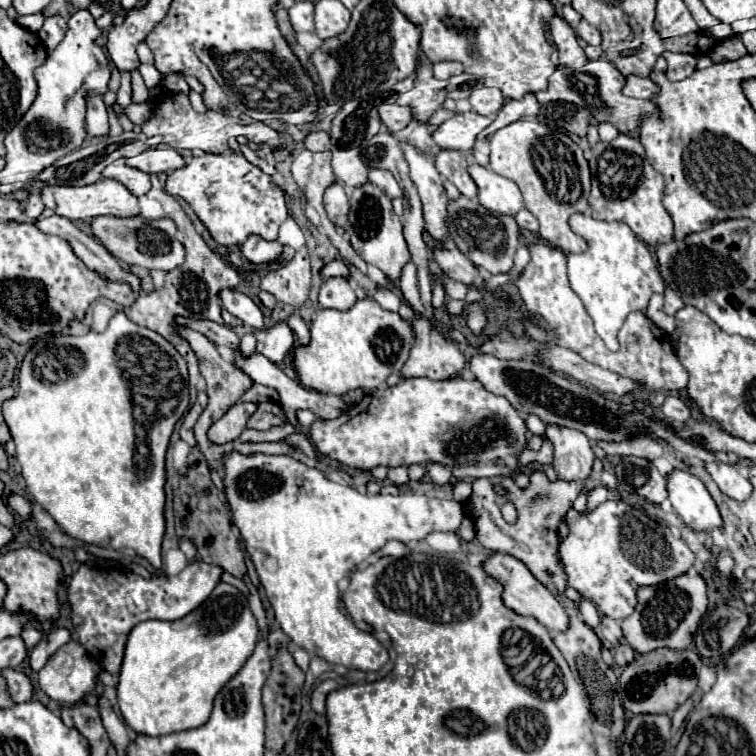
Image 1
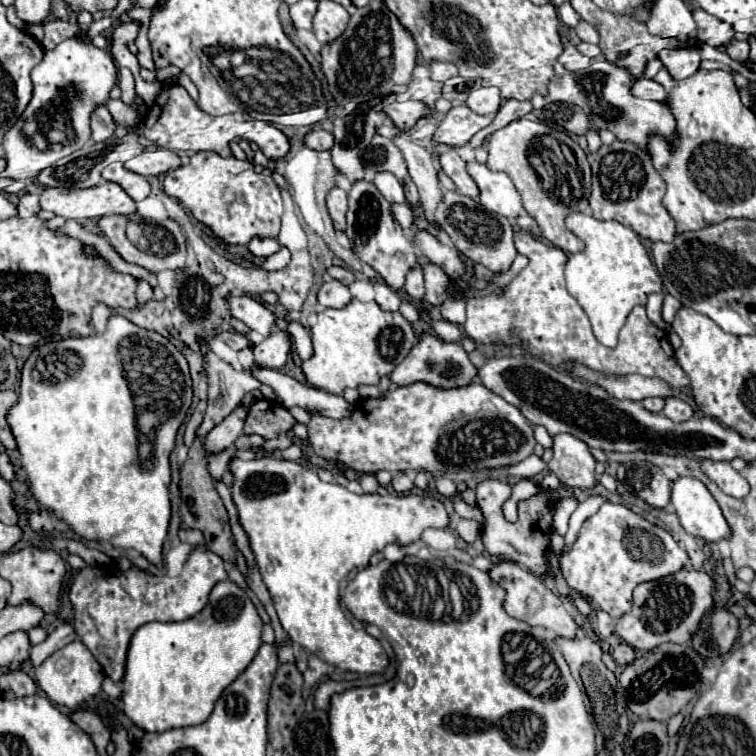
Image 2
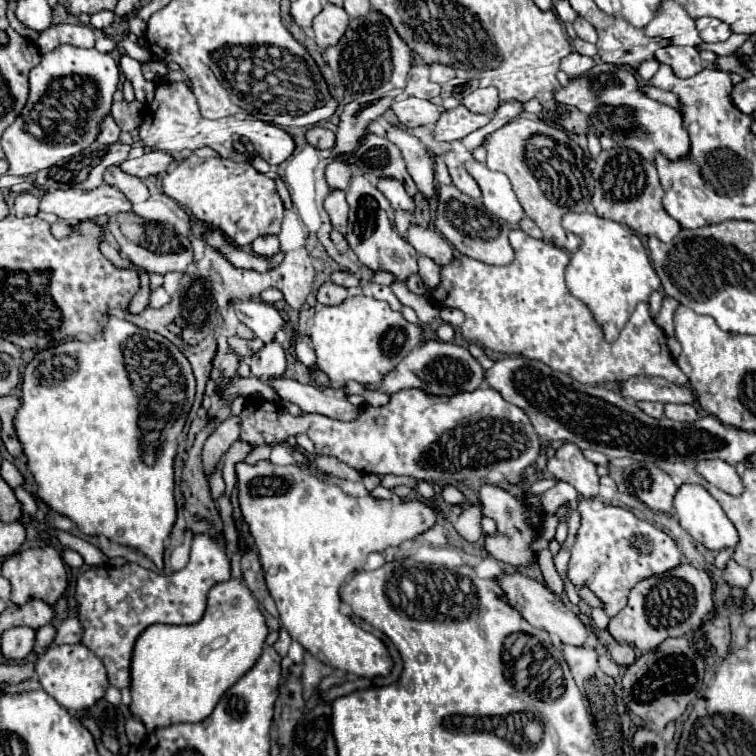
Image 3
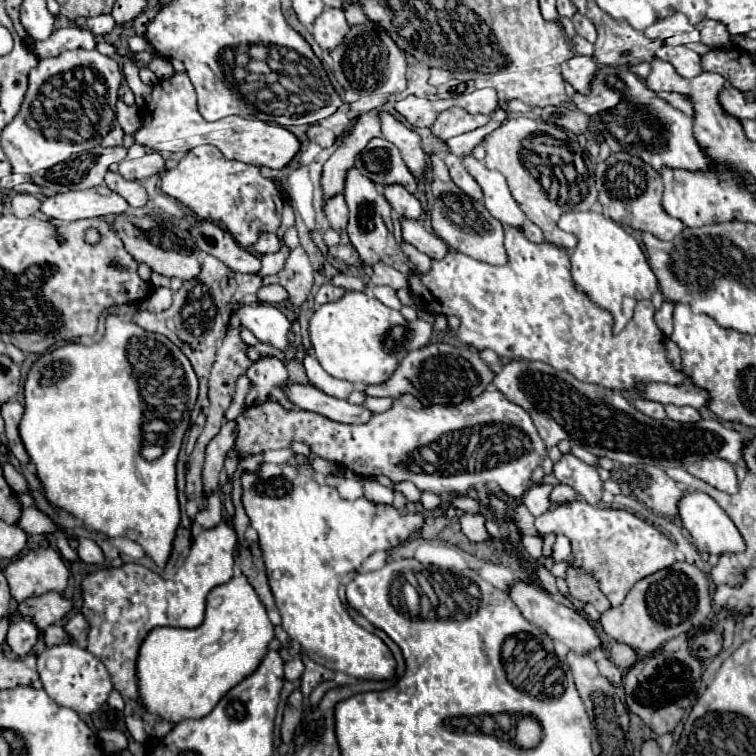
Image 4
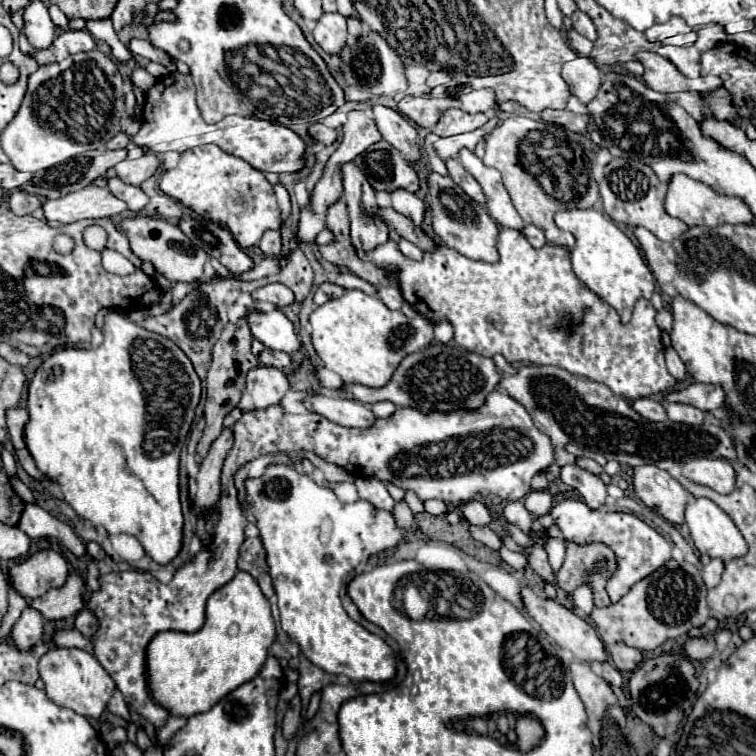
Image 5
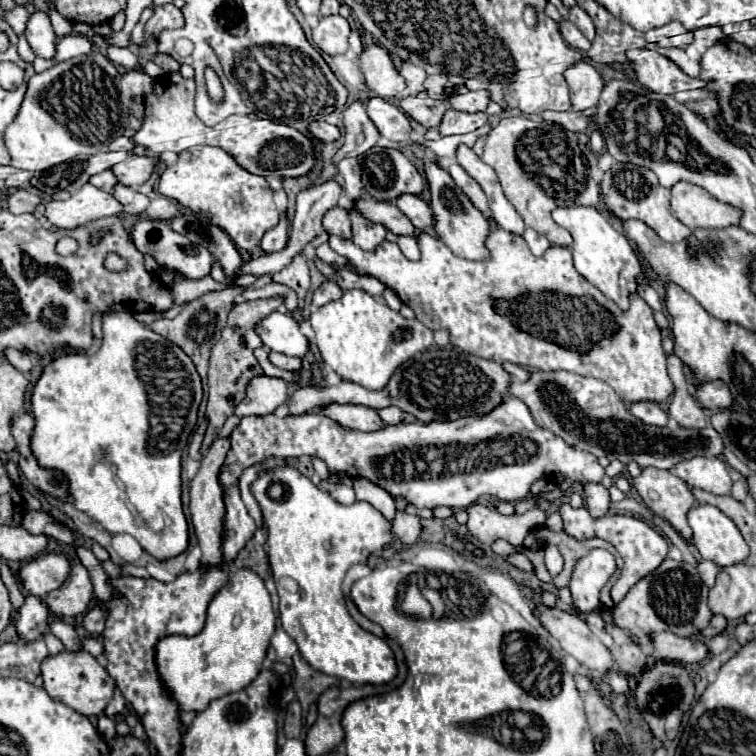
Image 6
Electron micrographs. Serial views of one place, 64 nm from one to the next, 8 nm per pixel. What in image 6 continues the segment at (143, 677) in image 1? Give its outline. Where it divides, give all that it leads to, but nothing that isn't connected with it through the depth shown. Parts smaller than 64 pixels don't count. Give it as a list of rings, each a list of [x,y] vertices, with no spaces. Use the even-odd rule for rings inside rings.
[[[238,568],[232,572],[228,582],[218,590],[218,594],[212,598],[208,606],[208,618],[206,626],[196,636],[166,636],[156,646],[156,664],[160,668],[160,678],[168,688],[172,688],[172,696],[180,700],[180,708],[184,712],[204,710],[216,696],[224,696],[224,692],[236,692],[240,688],[246,688],[262,670],[266,650],[270,644],[270,638],[276,628],[276,614],[272,608],[270,594],[264,586],[264,580],[248,568]]]

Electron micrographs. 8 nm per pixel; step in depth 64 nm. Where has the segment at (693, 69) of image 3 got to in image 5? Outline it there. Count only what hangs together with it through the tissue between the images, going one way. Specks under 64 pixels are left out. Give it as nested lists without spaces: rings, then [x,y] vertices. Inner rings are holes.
[[[660,46],[658,54],[668,58],[688,78],[692,78],[692,68],[700,68],[700,54],[692,52],[692,46]]]

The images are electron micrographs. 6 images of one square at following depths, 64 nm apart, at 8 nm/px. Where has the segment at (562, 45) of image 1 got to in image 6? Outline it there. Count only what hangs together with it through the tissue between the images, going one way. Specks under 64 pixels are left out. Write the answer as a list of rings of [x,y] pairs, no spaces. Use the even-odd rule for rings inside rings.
[[[580,62],[572,68],[568,68],[568,72],[564,72],[568,88],[570,88],[570,104],[574,112],[584,112],[590,108],[596,108],[600,92],[604,88],[604,82],[598,74],[598,70],[588,64],[588,62]]]

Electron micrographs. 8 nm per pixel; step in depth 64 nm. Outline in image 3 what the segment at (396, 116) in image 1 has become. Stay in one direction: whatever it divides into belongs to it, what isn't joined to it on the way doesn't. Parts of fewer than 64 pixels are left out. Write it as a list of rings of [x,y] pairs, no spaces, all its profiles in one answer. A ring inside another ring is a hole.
[[[406,98],[406,100],[394,102],[392,110],[396,112],[398,120],[406,128],[416,128],[416,126],[424,126],[424,124],[434,124],[442,112],[442,106],[436,106],[436,104],[432,104],[428,100],[420,100],[420,98]]]

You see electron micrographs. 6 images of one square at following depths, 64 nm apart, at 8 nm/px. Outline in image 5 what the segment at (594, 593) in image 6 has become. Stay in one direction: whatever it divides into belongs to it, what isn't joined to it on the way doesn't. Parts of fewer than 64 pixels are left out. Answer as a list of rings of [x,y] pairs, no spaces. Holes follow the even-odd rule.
[[[582,582],[574,592],[574,604],[584,612],[584,614],[590,614],[592,608],[594,608],[594,596],[592,596],[592,588],[588,582]]]

